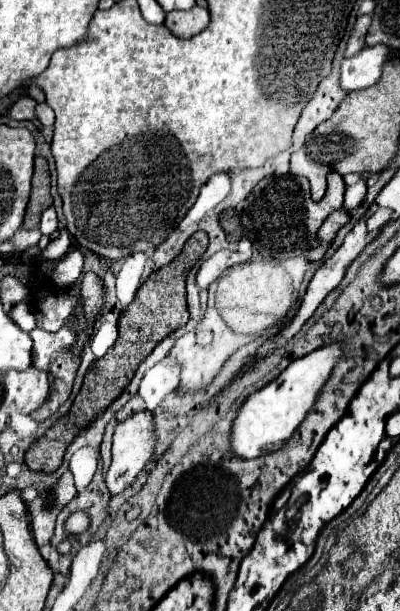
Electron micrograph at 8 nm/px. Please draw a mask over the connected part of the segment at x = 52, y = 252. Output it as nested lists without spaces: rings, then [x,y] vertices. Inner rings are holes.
[[[64,229],[60,233],[58,239],[50,241],[46,249],[42,249],[42,259],[62,259],[66,253],[68,253],[68,247],[70,247],[70,237],[68,237],[68,231]]]

